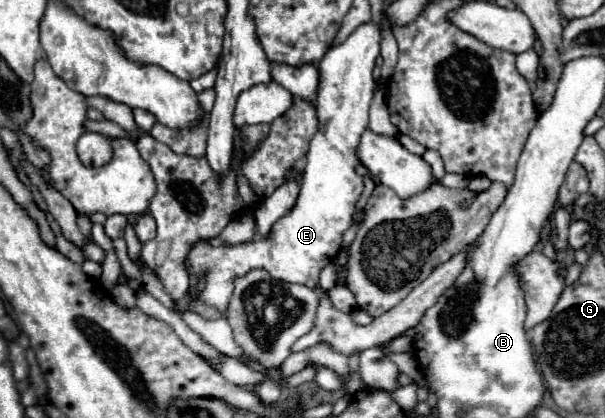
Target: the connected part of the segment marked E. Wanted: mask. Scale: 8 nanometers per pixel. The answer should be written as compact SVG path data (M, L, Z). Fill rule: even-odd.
M374 23L360 25L346 41L338 43L338 47L332 47L324 59L318 65L320 71L320 87L316 95L316 115L318 115L318 129L316 135L310 141L310 149L306 153L304 163L304 175L302 175L302 189L296 199L296 205L288 215L278 219L278 223L270 229L270 235L266 239L252 239L246 243L236 245L210 245L208 241L200 239L194 243L184 259L184 267L190 277L204 279L204 289L198 293L198 299L210 307L214 307L220 313L228 311L230 295L234 293L234 279L238 275L246 275L252 269L266 269L274 279L286 281L286 283L300 283L308 287L318 285L318 273L322 267L326 267L330 261L334 261L334 255L338 255L342 247L342 235L352 225L352 213L356 207L356 201L360 199L364 191L364 177L356 173L358 155L354 151L360 145L362 131L368 127L368 109L374 95L374 79L372 69L376 63L376 57L380 55L380 29Z

